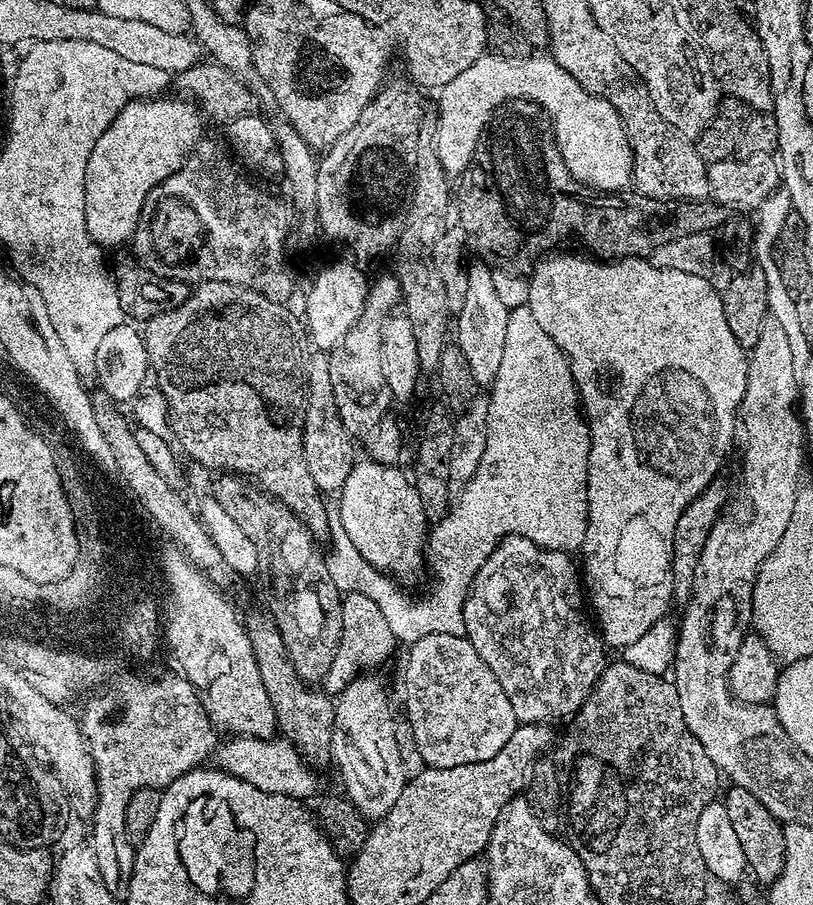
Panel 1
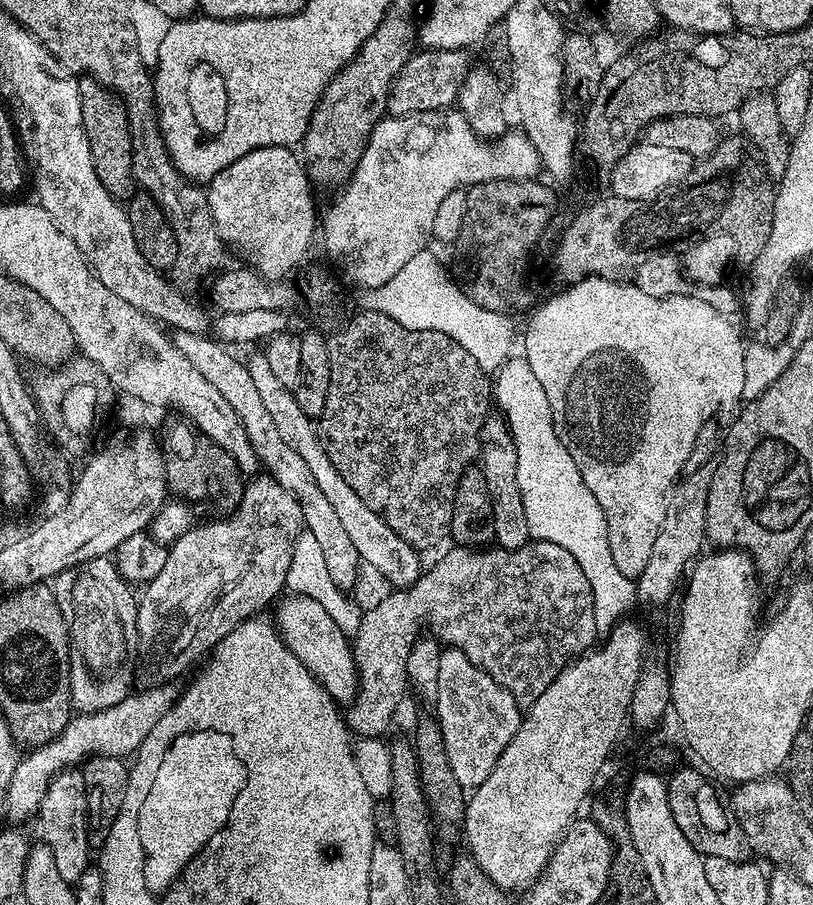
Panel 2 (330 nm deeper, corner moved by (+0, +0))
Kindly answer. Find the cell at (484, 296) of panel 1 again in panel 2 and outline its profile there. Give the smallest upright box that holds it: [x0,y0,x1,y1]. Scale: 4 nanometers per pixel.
[482,414,529,550]

